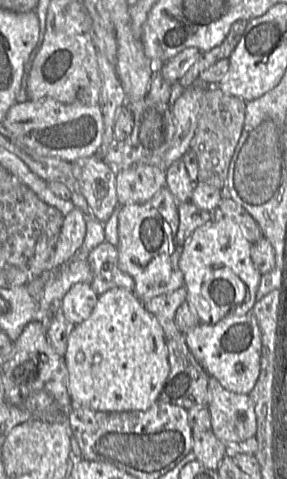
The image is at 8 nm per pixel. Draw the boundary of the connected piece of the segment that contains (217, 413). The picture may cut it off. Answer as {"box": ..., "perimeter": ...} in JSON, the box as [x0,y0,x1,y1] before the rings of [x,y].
{"box":[208,379,257,445],"perimeter":[[[215,379],[208,381],[211,432],[225,445],[255,437],[257,430],[254,404],[245,394],[228,391]]]}

